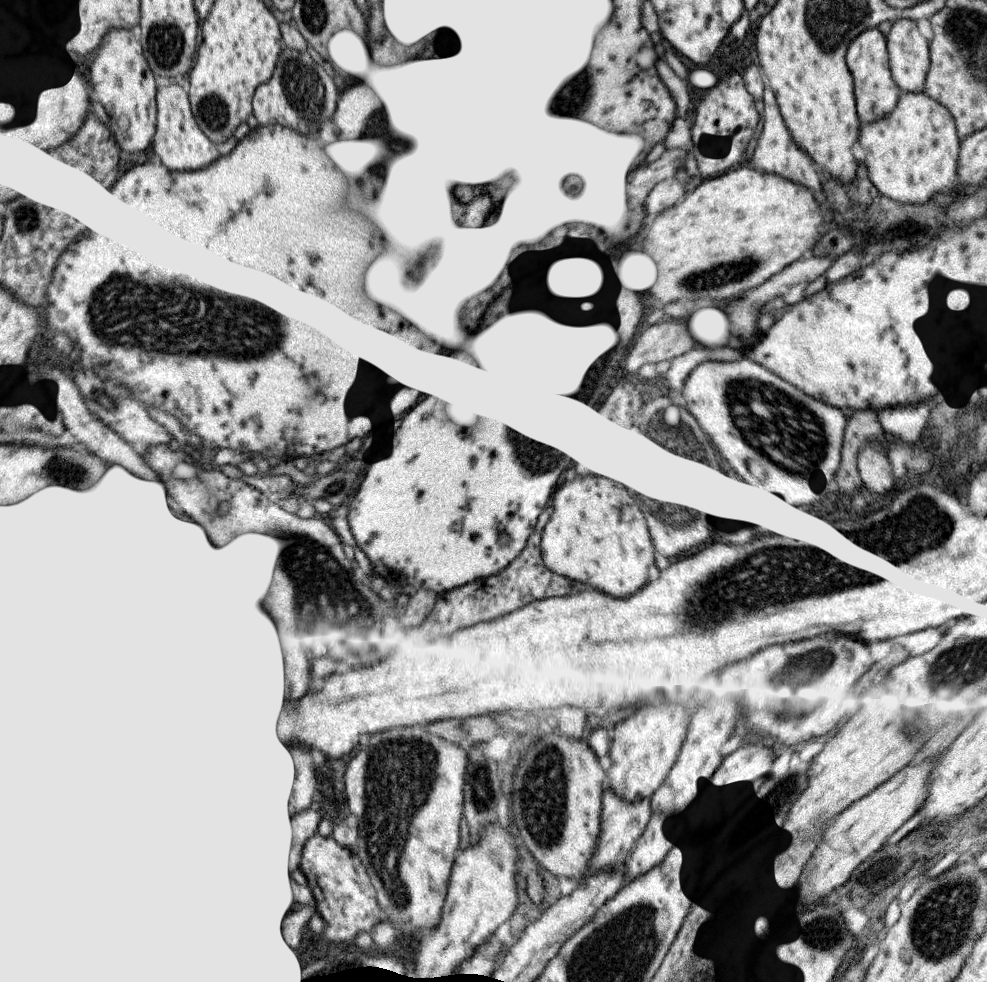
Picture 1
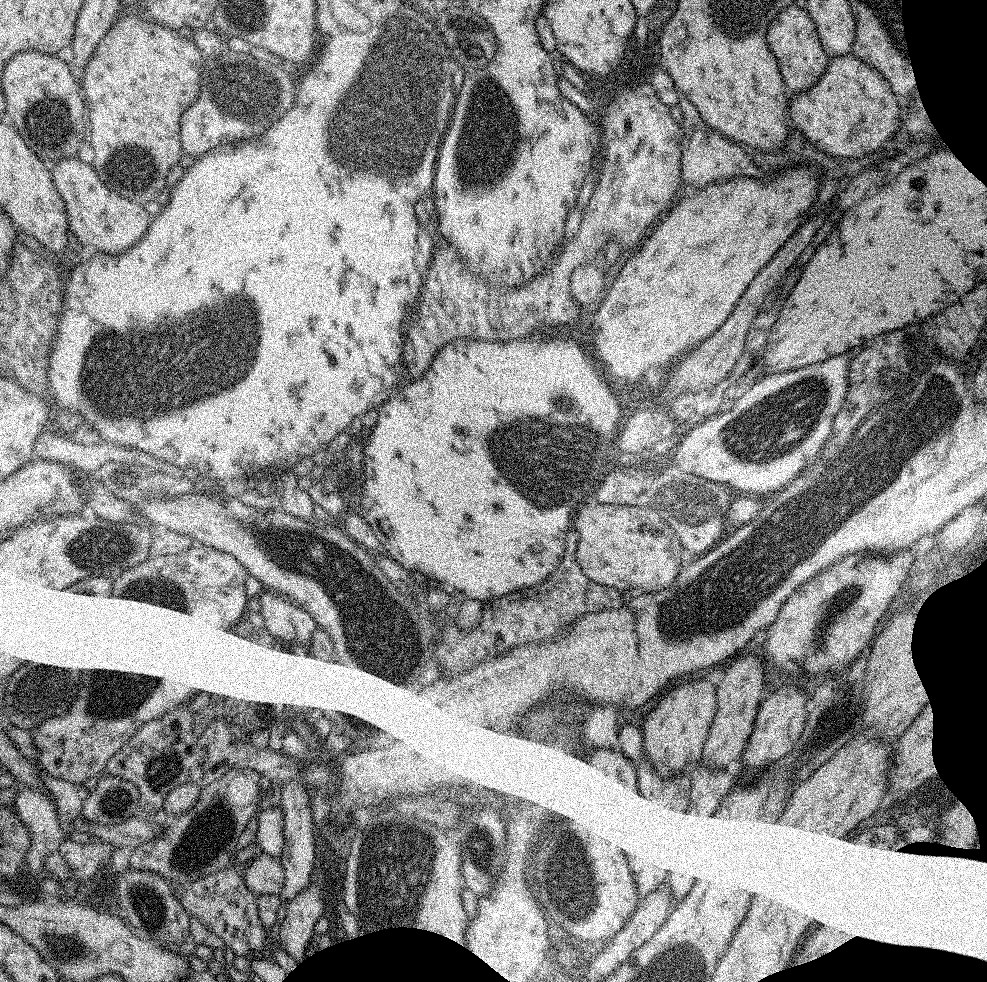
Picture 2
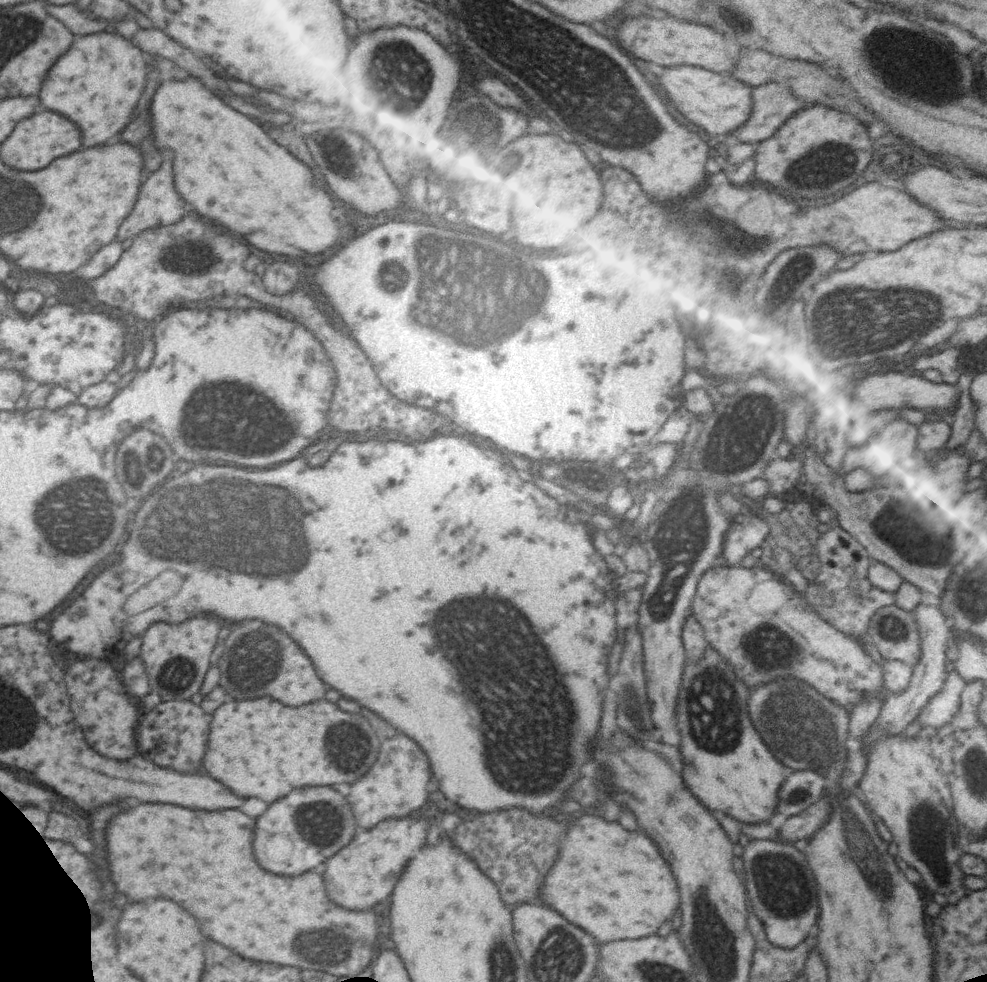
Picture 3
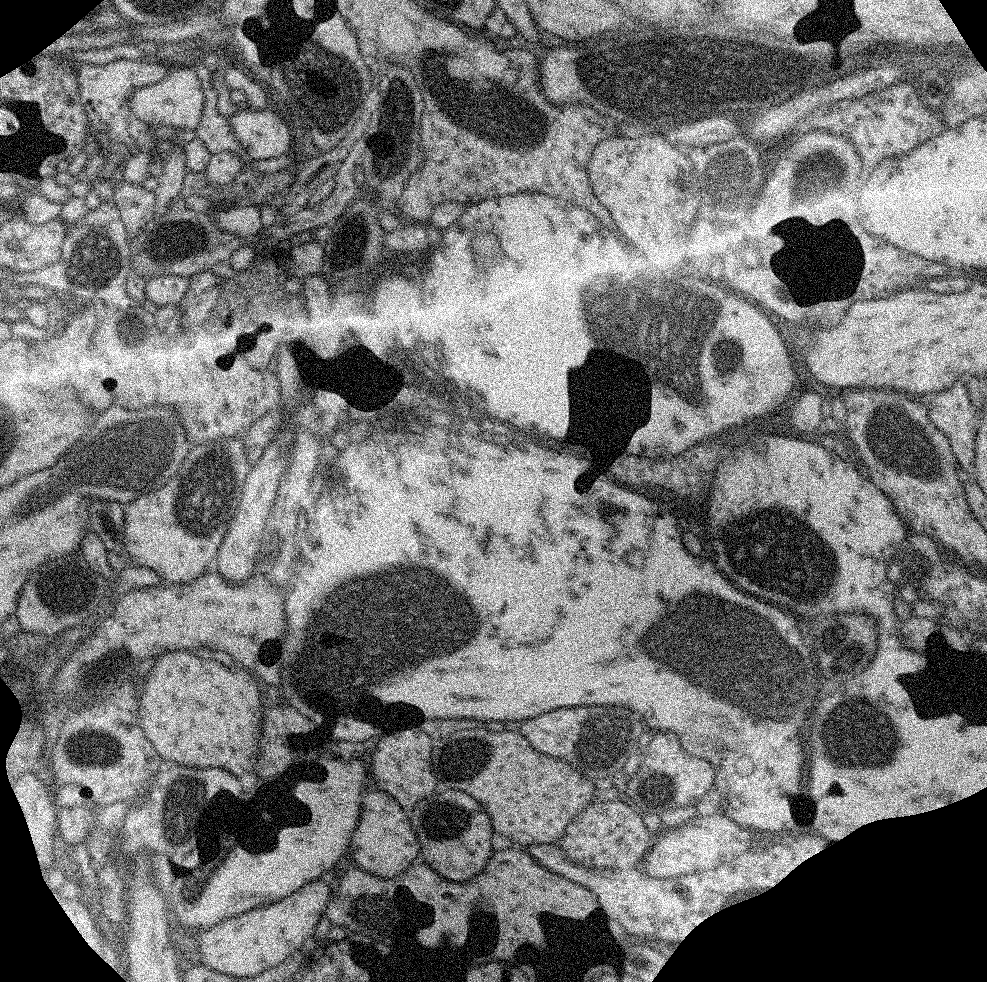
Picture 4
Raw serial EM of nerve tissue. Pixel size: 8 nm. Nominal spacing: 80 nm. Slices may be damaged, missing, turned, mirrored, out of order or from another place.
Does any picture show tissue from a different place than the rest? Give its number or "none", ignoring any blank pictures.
none

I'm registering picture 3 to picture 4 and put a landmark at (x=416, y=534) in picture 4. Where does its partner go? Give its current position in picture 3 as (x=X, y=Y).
(x=519, y=574)

